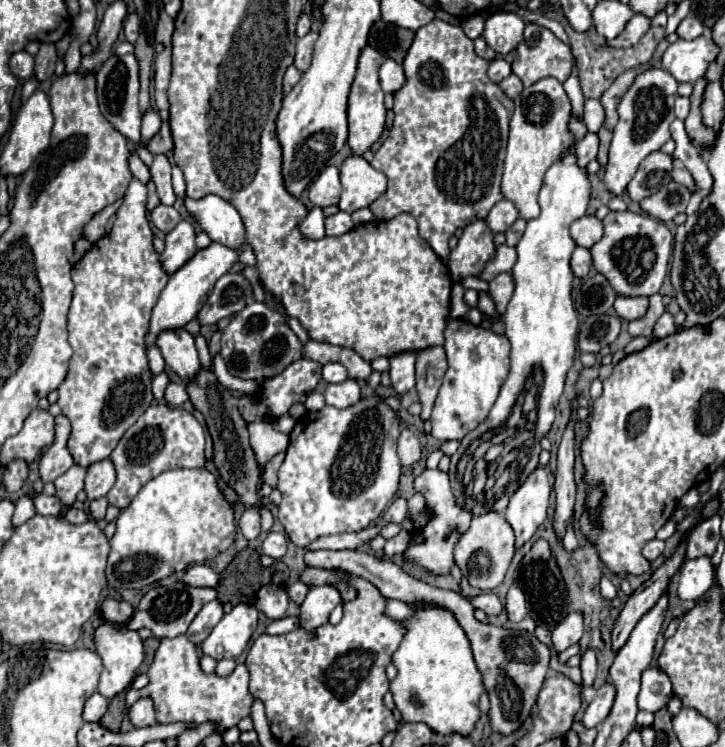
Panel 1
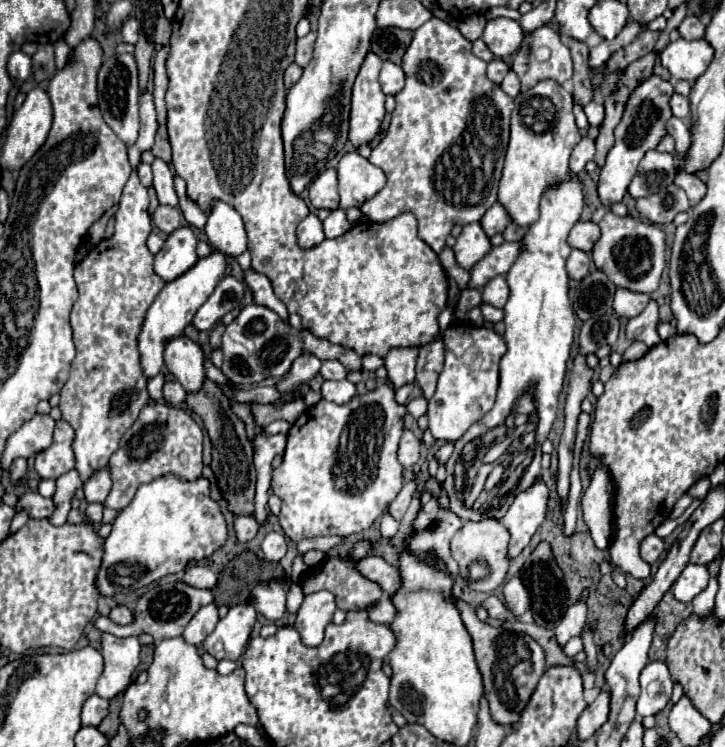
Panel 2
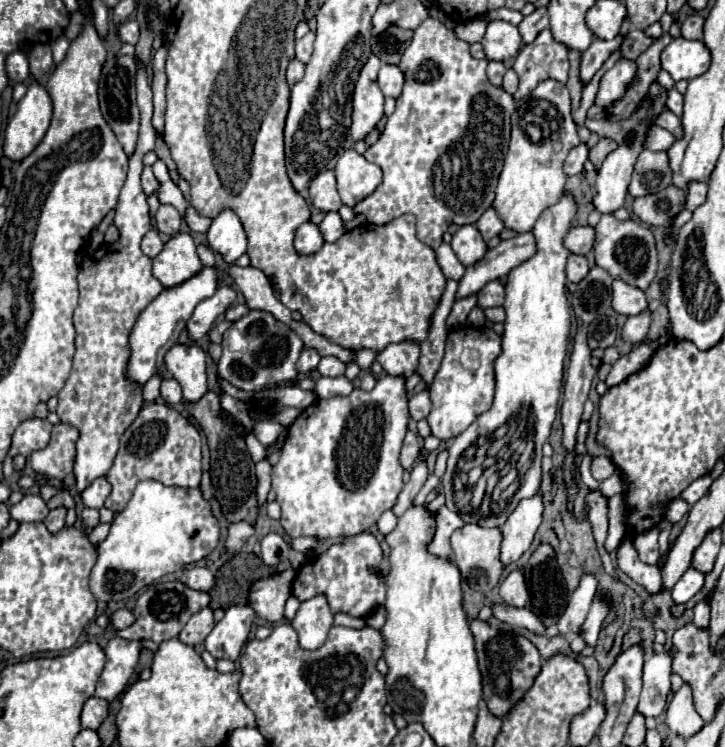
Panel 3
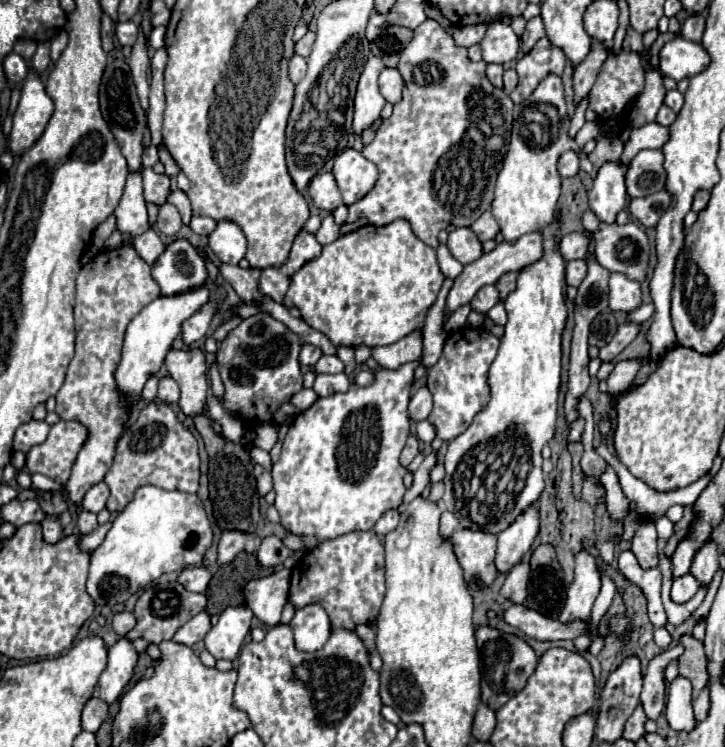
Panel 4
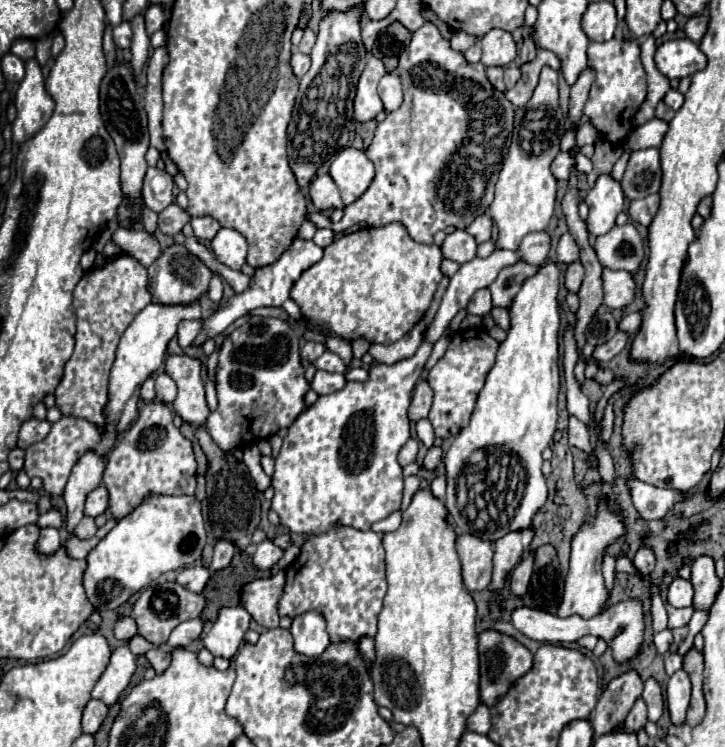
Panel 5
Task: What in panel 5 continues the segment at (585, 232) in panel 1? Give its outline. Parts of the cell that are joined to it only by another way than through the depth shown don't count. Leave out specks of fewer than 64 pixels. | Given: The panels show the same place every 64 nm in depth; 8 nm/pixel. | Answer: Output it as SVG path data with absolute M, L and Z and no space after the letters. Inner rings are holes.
M564 234L558 242L558 248L556 248L556 254L558 254L558 262L564 262L564 264L572 264L580 258L580 248L578 244L574 242L574 238L570 234Z

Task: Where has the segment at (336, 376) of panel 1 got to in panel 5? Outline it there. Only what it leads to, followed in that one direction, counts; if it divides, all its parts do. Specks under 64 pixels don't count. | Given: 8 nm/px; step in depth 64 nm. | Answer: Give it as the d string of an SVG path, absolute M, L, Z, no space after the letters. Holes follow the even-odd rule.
M326 350L326 352L314 362L314 366L316 366L318 370L326 370L326 372L340 372L340 374L346 372L346 364L342 362L342 358L340 358L338 354L330 352L330 350Z

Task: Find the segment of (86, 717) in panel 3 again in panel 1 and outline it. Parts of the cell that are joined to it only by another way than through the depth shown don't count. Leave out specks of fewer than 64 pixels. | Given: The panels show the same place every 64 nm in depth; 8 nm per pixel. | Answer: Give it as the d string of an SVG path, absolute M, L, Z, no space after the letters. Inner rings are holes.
M92 694L86 704L84 704L84 722L100 722L100 718L104 716L104 712L108 710L108 700L102 694Z

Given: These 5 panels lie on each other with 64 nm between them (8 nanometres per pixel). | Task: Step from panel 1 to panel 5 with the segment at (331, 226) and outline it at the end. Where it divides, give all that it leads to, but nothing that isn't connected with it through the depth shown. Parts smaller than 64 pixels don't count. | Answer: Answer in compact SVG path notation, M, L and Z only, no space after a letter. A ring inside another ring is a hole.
M328 228L316 230L316 234L314 234L314 238L312 238L312 242L314 242L314 244L320 244L320 248L326 248L328 244L332 244L332 240L334 240L334 232L328 230Z

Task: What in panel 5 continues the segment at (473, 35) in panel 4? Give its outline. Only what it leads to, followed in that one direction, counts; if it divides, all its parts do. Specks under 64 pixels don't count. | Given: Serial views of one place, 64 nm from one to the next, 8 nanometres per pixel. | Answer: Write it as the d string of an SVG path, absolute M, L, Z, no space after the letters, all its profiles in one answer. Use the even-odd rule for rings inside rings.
M454 32L454 36L452 36L450 44L452 44L452 48L454 48L456 52L466 52L470 46L474 46L474 42L476 42L476 40L478 40L478 38L474 38L474 36L470 36L470 34Z

